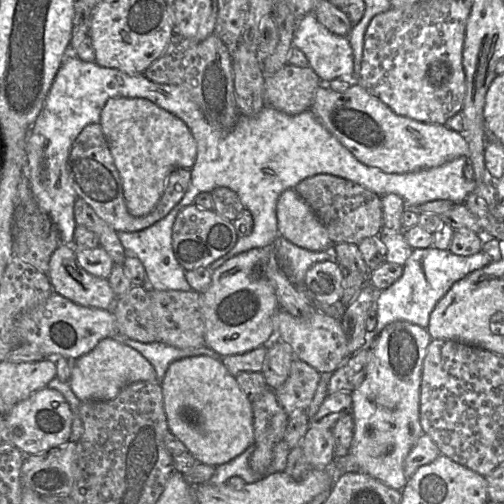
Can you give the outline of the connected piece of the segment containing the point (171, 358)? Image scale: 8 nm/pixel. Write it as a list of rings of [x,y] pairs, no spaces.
[[[118,334],[114,337],[123,344],[138,351],[150,362],[154,367],[159,384],[162,382],[169,365],[176,360],[204,355],[222,361],[222,356],[206,345],[180,349],[162,342],[142,343]]]

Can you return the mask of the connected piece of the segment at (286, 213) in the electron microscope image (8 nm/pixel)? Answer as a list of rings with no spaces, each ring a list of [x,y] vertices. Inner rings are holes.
[[[295,189],[281,193],[276,207],[279,236],[314,252],[332,249],[327,229]]]

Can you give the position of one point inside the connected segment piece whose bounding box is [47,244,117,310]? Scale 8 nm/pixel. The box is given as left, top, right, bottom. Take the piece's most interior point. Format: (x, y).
(68, 279)

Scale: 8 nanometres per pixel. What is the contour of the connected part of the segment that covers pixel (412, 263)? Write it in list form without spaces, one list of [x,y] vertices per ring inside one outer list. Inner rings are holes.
[[[434,246],[413,249],[410,257],[403,265],[403,274],[400,279],[379,293],[376,302],[377,326],[373,333],[370,333],[370,339],[378,335],[386,325],[398,320],[427,328],[431,312],[452,285],[471,272],[490,263],[492,263],[490,258],[482,250],[471,256],[460,256]]]

